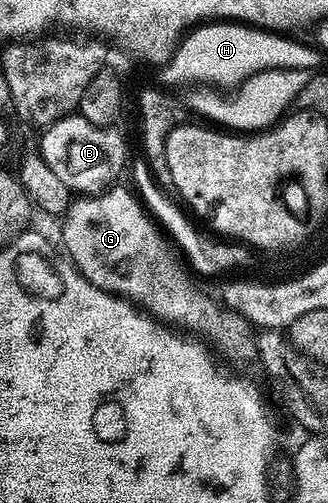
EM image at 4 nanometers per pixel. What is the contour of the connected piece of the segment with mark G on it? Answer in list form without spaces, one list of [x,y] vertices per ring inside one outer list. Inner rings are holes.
[[[114,186],[101,194],[75,199],[63,217],[62,242],[69,254],[67,257],[78,273],[84,275],[94,287],[130,302],[161,325],[201,338],[207,345],[212,344],[230,363],[253,363],[257,359],[257,337],[250,322],[230,307],[219,304],[216,298],[214,300],[196,284],[197,279],[137,195],[120,187]]]

